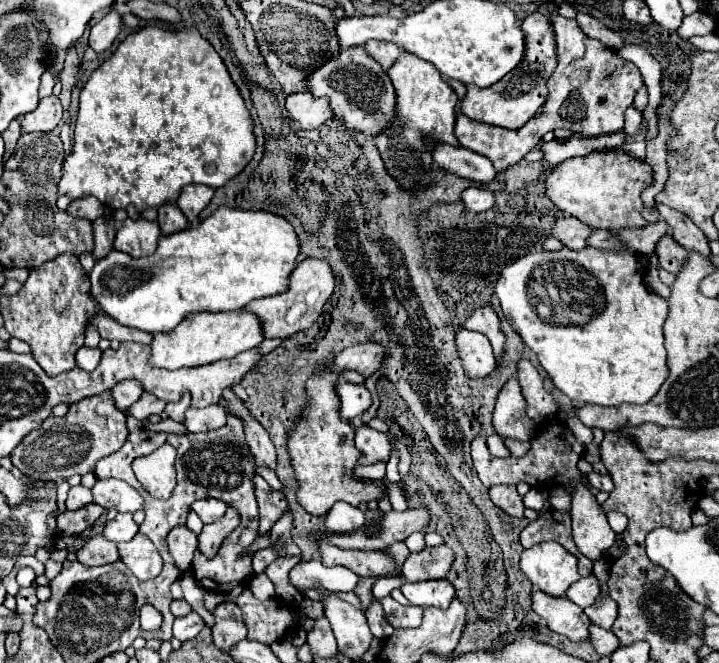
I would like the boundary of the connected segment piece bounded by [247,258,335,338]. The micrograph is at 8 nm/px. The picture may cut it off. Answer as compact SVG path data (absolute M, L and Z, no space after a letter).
M303 258L293 272L289 292L279 296L259 298L257 302L251 302L247 310L253 310L261 318L265 338L289 338L291 334L309 328L321 316L325 302L333 294L333 288L335 288L335 274L329 262L319 258Z

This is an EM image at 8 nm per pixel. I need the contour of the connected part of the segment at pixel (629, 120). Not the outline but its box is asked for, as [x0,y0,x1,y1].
[623,106,643,136]

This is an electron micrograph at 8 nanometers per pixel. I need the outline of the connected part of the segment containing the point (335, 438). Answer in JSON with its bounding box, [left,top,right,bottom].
[287,368,385,516]

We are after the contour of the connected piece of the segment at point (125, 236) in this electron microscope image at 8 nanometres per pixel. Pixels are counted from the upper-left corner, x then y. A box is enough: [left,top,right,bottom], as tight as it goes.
[115,218,161,258]

